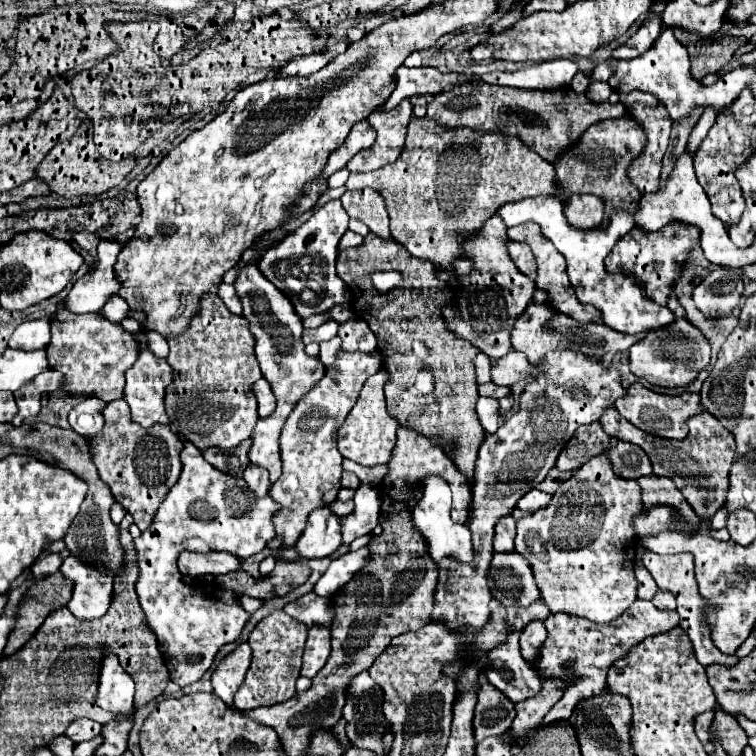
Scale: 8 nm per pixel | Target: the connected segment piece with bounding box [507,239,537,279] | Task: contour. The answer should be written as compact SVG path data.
M507 241L507 251L511 255L511 259L515 261L517 269L527 275L529 279L535 279L537 275L537 263L535 257L531 255L531 247L527 247L527 243L519 243L519 241Z

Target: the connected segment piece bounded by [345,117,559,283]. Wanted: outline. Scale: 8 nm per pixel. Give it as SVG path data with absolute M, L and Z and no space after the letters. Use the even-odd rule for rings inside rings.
M411 119L407 127L405 149L399 159L387 167L381 167L371 173L351 173L345 187L347 189L363 189L365 185L381 193L385 199L389 217L391 217L391 235L397 243L401 243L413 257L431 261L441 271L449 271L453 283L471 275L473 263L469 257L463 257L465 241L477 235L483 229L483 223L495 215L503 201L518 201L539 195L556 196L558 187L553 183L555 169L541 155L531 151L523 141L505 135L477 135L469 129L443 131L443 127L431 119ZM397 191L403 203L397 203Z

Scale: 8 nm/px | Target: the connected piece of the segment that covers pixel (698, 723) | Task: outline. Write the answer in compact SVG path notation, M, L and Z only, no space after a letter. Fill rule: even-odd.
M705 711L701 715L695 717L695 733L701 739L701 743L705 741L713 741L713 737L709 735L709 725L713 721L713 711Z

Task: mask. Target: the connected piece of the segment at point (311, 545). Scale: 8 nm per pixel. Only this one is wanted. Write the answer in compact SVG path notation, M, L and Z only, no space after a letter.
M317 507L307 517L307 525L295 543L299 559L321 559L333 555L341 545L339 517L329 507Z

